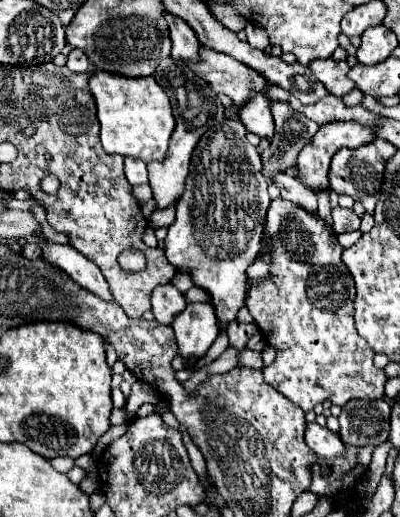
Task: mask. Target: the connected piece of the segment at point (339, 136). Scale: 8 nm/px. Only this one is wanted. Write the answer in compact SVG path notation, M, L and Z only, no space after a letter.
M329 121L325 125L319 127L319 131L311 137L311 141L301 149L299 157L297 157L297 169L299 169L299 181L303 185L307 185L309 189L321 189L321 187L329 187L329 179L327 179L327 173L329 173L329 163L331 163L331 157L341 149L341 147L349 147L349 149L355 149L355 147L361 147L361 145L367 145L371 141L375 141L377 135L375 135L375 125L363 125L359 121Z

